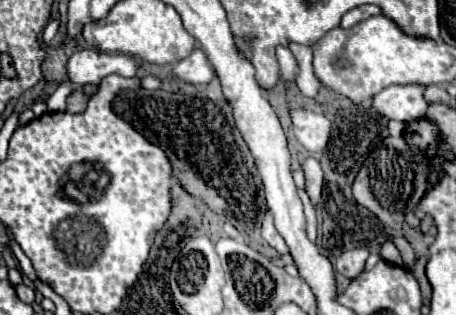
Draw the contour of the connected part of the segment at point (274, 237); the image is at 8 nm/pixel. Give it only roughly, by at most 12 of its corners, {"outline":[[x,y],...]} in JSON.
{"outline":[[272,214],[262,220],[262,238],[280,254],[288,252],[284,238],[276,232]]}

